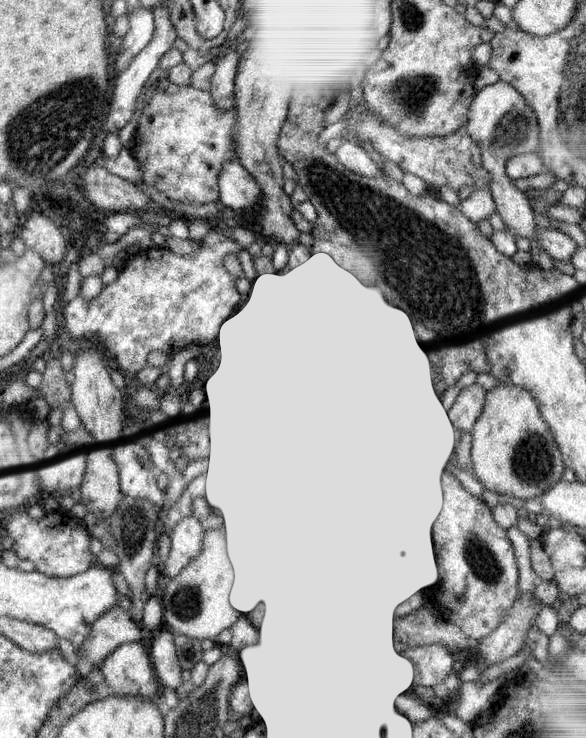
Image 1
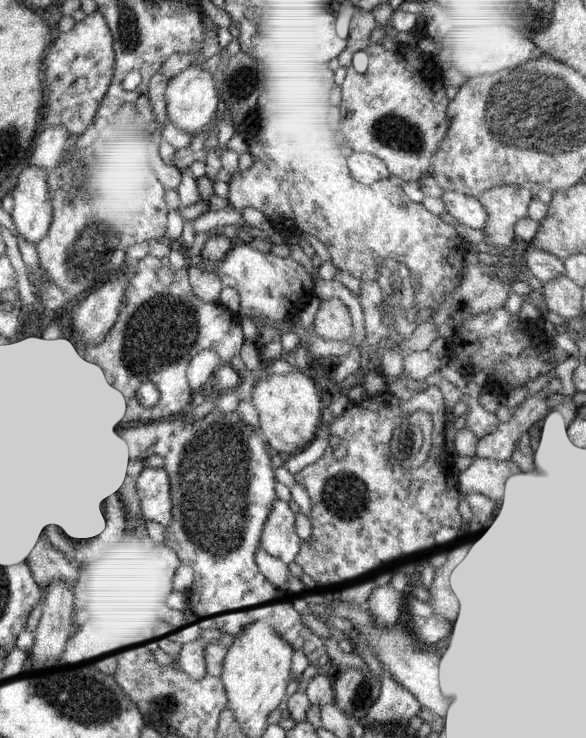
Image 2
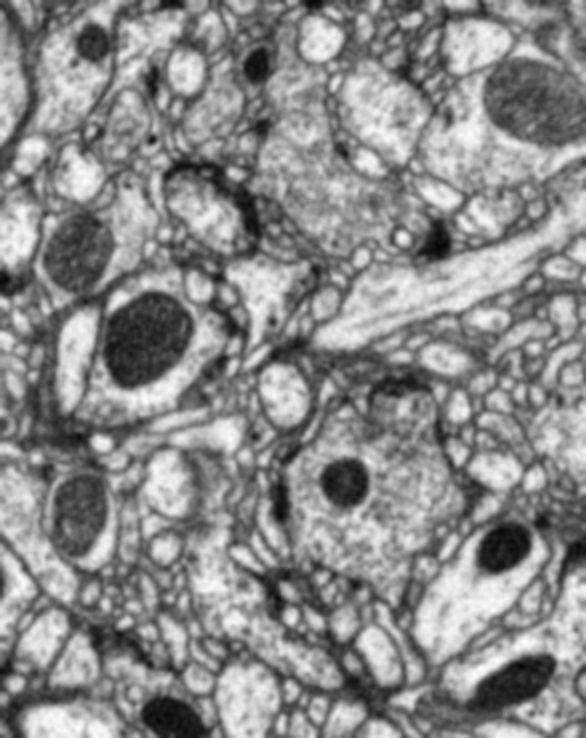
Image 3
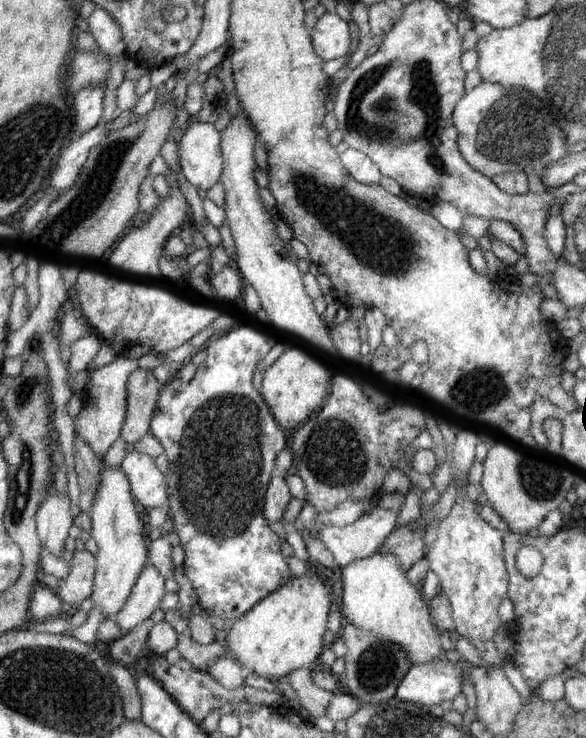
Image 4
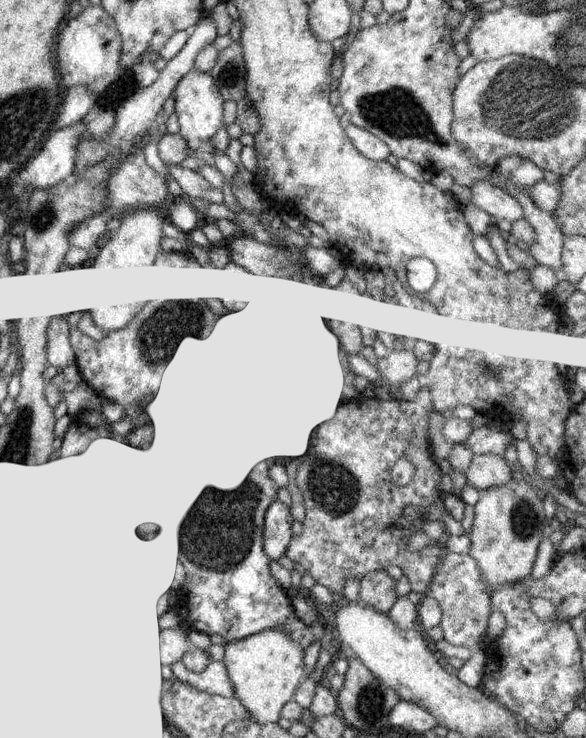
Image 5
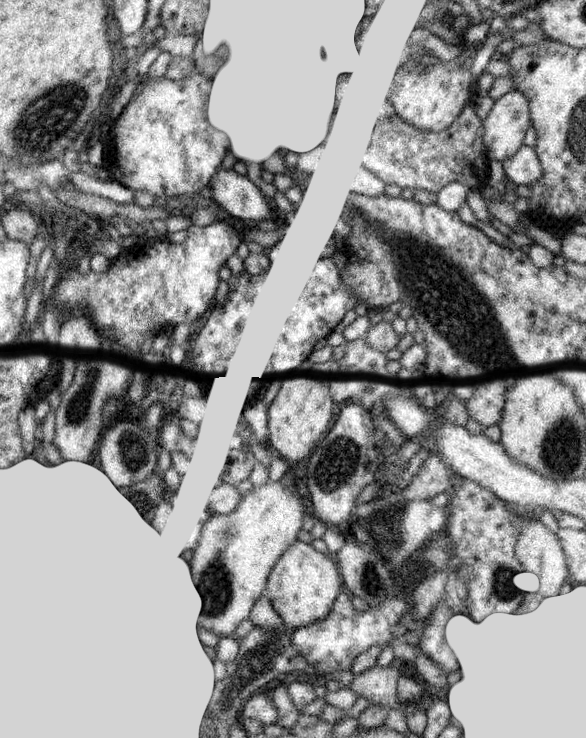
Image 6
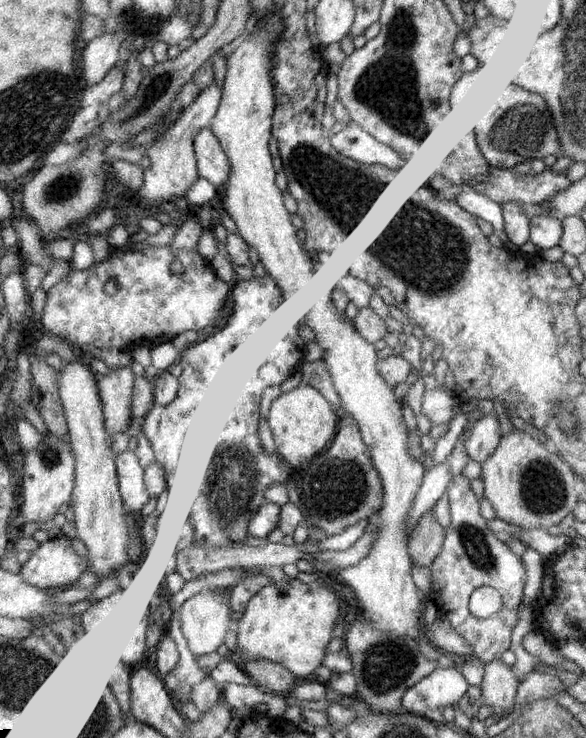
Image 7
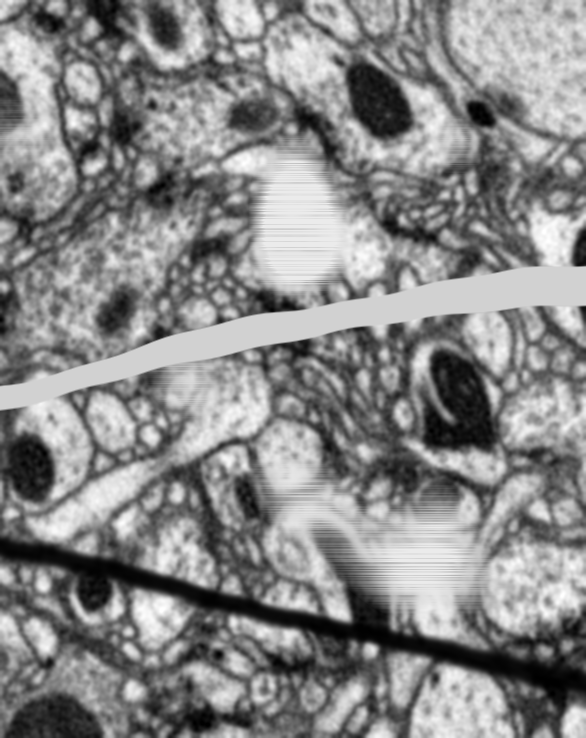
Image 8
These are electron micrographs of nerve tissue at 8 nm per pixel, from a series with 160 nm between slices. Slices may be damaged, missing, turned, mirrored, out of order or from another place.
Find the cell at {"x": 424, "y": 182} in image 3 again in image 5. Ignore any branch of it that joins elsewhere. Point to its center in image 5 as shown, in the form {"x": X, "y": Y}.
{"x": 491, "y": 199}

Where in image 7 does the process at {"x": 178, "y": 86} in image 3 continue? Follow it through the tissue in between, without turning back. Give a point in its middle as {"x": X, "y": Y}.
{"x": 213, "y": 164}

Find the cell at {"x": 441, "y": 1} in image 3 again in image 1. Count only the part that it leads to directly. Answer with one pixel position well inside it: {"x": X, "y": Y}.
{"x": 542, "y": 10}

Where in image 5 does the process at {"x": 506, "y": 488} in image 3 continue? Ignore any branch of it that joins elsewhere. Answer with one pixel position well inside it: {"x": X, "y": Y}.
{"x": 485, "y": 471}

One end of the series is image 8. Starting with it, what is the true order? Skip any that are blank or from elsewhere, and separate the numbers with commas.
8, 6, 1, 7, 4, 5, 2, 3

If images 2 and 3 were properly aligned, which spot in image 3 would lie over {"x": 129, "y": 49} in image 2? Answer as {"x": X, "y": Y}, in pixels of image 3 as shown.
{"x": 128, "y": 46}

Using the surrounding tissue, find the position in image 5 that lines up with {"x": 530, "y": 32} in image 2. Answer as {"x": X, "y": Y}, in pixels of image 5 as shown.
{"x": 530, "y": 15}

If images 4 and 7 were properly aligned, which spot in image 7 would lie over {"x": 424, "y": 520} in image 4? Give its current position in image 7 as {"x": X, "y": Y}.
{"x": 428, "y": 545}

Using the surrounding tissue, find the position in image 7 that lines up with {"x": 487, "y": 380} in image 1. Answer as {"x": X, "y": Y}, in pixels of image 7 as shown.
{"x": 501, "y": 401}

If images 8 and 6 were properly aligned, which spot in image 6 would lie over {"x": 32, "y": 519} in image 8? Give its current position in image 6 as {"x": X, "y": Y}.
{"x": 569, "y": 476}

